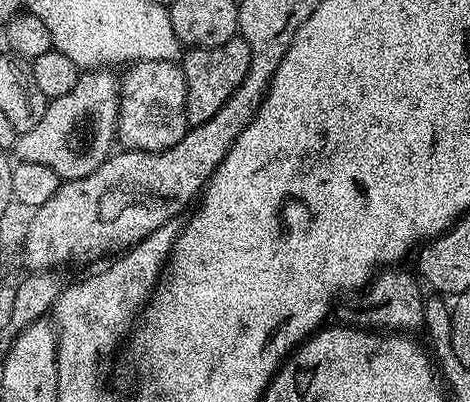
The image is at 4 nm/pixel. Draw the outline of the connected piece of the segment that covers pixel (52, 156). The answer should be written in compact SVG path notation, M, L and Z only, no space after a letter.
M109 68L86 71L79 76L76 87L68 95L60 95L53 98L47 104L44 111L44 119L32 127L32 131L21 134L18 140L18 161L28 163L44 163L44 167L52 167L56 175L62 181L80 179L84 175L92 175L96 167L100 167L111 156L116 145L118 132L118 103L120 100L120 81L117 76L113 77Z

